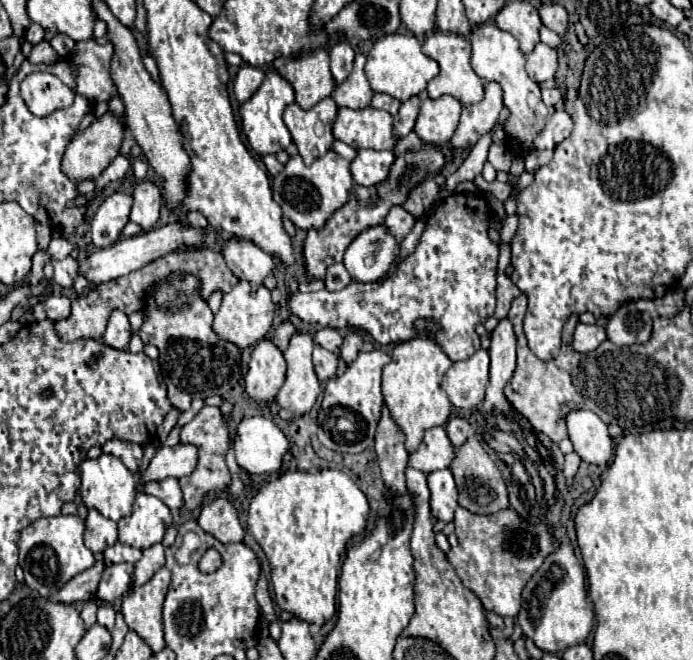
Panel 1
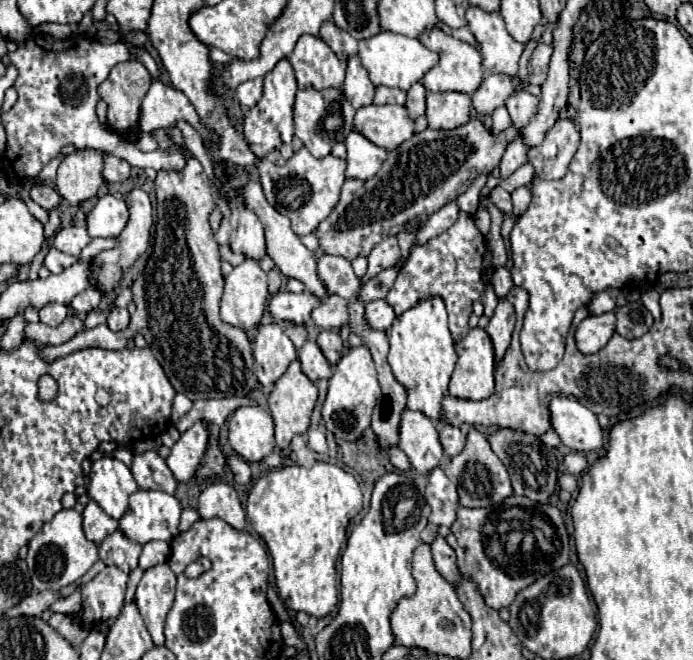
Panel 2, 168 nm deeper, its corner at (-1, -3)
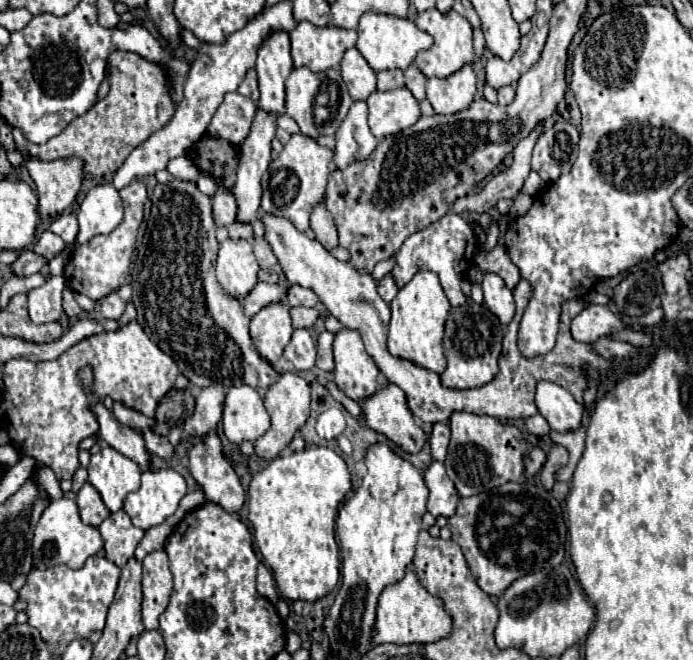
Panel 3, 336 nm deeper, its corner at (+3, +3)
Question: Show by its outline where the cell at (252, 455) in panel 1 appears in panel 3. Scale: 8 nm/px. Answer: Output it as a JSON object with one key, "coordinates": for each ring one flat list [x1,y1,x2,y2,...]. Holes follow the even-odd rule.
{"coordinates":[[242,385,232,387,224,401,222,427,228,441,240,445,244,441,256,441,270,429,270,417,264,409,262,397,256,389]]}

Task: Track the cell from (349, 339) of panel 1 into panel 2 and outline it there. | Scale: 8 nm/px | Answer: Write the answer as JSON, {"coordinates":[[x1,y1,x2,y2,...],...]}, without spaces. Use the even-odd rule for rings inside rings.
{"coordinates":[[374,299,366,303,366,321,370,327,388,329,394,319,396,319,396,313,386,303,386,299]]}

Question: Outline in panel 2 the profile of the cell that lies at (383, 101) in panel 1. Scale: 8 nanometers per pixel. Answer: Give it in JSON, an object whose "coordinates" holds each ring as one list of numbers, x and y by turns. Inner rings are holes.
{"coordinates":[[376,87,376,97,374,97,376,105,384,105,384,103,404,105,404,101,406,101,404,91,396,91,394,87]]}

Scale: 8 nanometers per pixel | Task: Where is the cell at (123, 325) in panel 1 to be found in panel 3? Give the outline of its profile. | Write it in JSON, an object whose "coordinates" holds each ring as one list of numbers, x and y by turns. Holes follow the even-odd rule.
{"coordinates":[[116,291,102,299,100,313,102,313,102,317,106,317,106,319,120,319,120,317,124,315,124,303,122,303,122,299,118,297]]}

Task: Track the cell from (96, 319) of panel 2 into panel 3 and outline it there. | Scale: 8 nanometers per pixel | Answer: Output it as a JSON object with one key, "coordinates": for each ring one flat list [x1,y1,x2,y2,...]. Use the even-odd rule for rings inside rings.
{"coordinates":[[66,289,64,291,64,313,68,315,68,317,78,317,80,313,82,313,82,309,78,307,78,303,74,301,74,297,72,297,72,291,70,289]]}

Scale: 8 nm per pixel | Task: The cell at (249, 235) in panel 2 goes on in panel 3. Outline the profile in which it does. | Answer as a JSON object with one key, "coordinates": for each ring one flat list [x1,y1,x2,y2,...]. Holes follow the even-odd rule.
{"coordinates":[[260,113,254,117,250,135,244,141,244,153,240,155,240,165,236,171,236,183,232,187,232,195,236,197,238,203,238,215,236,221,238,223,254,223,258,219,258,211,260,211,260,179,266,173,268,165,270,165,270,141,274,139,276,133,276,117,268,117,268,113]]}

